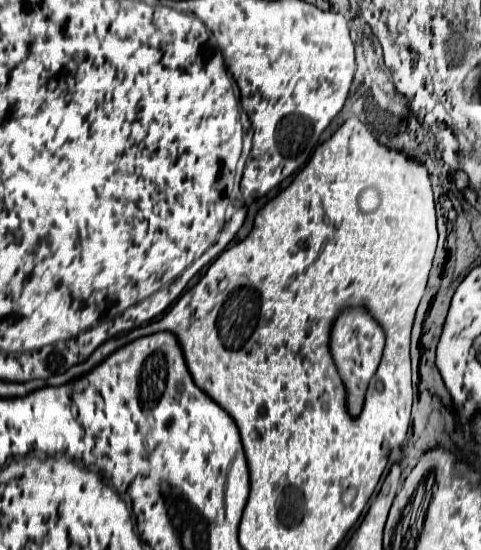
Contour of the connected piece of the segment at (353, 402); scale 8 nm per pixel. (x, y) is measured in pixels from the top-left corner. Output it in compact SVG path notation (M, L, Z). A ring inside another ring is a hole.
M346 307L334 321L330 329L330 355L338 369L338 375L346 389L346 405L352 417L358 417L362 411L362 401L368 389L372 375L378 369L382 351L384 351L384 329L376 325L374 317L364 307Z

